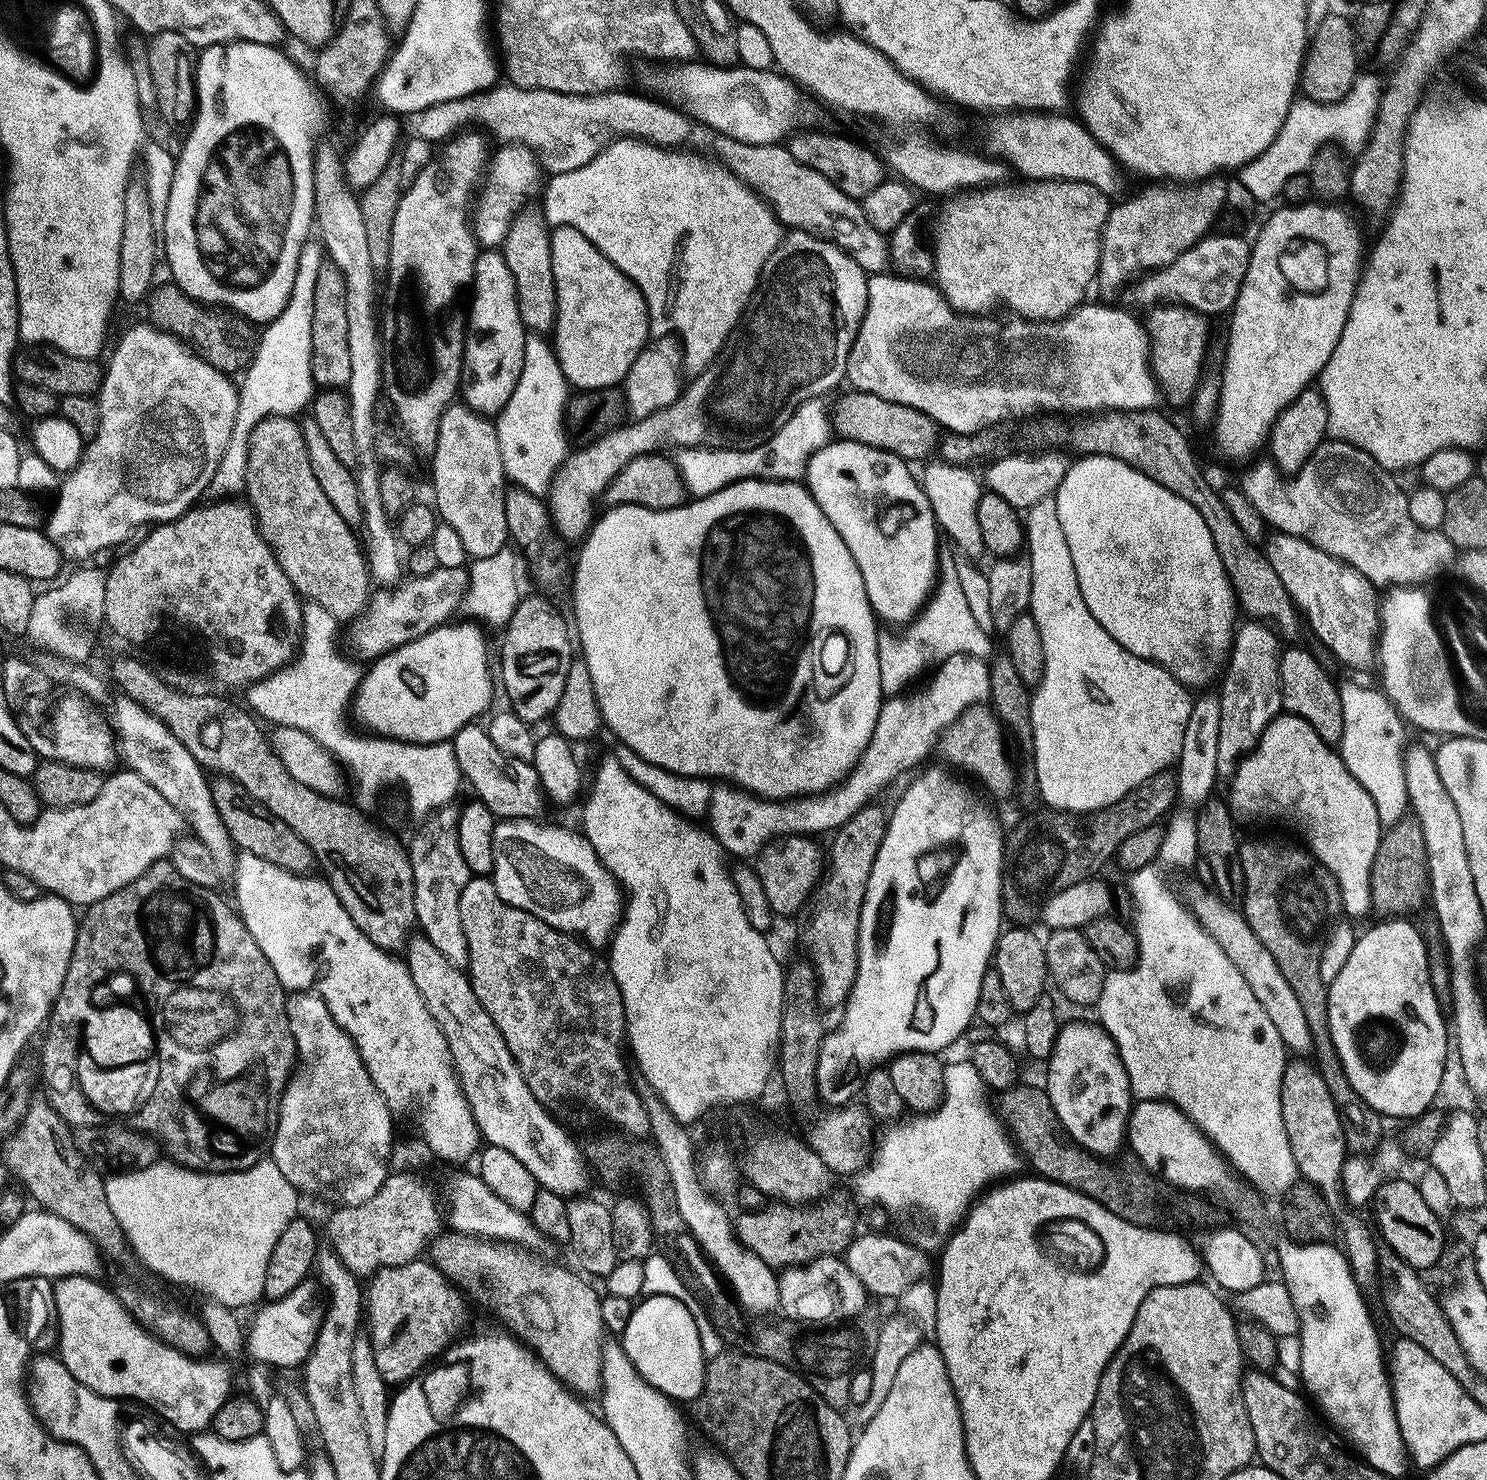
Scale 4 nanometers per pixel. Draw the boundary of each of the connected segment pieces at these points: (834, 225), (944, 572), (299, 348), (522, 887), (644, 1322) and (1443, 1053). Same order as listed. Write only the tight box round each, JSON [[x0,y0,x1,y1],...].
[[719,138,889,274],[880,566,993,697],[238,293,314,420],[490,819,622,950],[620,1295,708,1403],[1328,918,1450,1118]]

